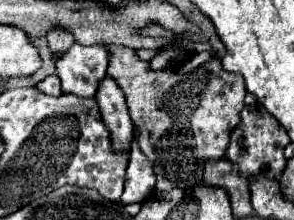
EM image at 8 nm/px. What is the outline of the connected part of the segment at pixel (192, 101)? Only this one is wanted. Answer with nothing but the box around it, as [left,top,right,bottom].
[108,45,246,193]

